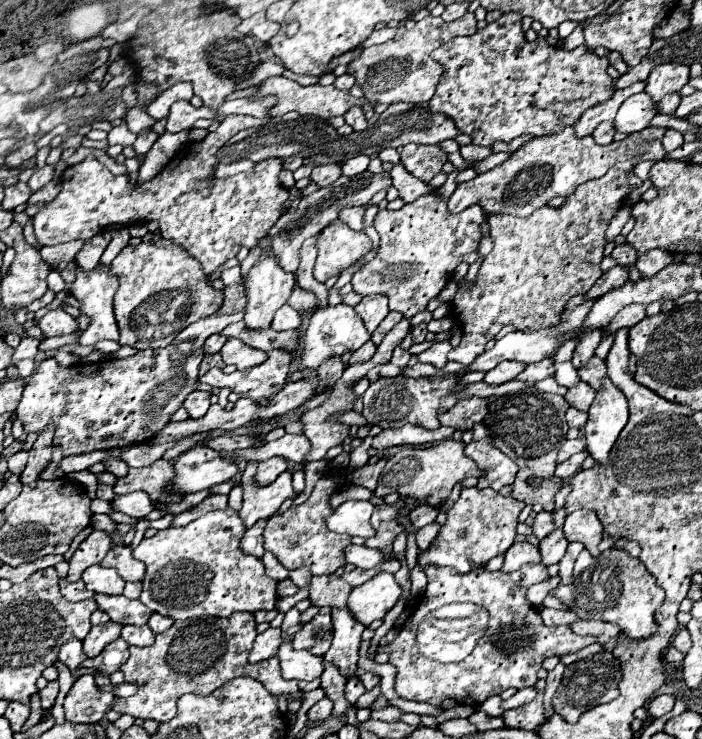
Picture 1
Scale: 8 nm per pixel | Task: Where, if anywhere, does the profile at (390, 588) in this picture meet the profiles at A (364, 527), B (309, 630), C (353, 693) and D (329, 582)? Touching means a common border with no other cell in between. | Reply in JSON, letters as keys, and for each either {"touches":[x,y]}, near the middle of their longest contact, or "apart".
{"A":"apart","B":"apart","C":"apart","D":{"touches":[348,596]}}

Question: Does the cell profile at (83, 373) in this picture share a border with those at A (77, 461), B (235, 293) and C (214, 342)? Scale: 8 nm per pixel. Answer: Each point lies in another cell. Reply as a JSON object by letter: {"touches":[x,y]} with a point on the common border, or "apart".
{"A":{"touches":[92,451]},"B":{"touches":[232,311]},"C":{"touches":[207,339]}}

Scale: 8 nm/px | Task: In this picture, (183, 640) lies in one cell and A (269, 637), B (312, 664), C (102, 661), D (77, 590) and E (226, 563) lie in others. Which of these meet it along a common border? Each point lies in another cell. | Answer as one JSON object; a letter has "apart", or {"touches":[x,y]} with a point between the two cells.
{"A":{"touches":[249,653]},"B":{"touches":[281,673]},"C":{"touches":[127,657]},"D":"apart","E":{"touches":[215,616]}}

